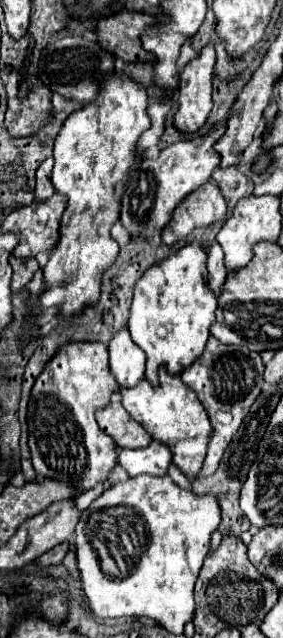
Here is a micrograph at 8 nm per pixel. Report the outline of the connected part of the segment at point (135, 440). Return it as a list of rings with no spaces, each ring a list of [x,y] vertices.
[[[114,395],[110,405],[98,413],[96,421],[122,449],[144,449],[152,441],[150,433],[126,413],[118,395]]]

